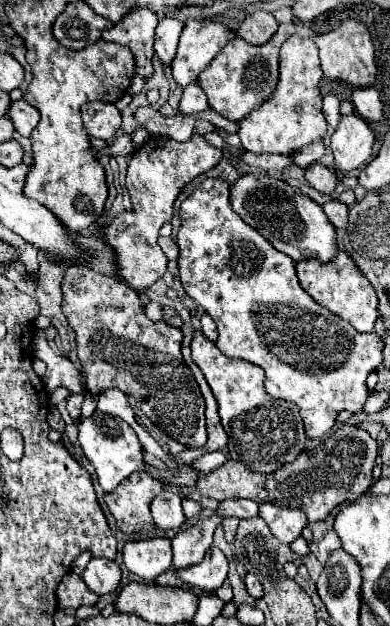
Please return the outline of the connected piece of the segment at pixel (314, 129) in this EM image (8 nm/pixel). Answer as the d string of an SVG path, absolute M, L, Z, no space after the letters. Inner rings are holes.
M290 37L280 49L280 83L274 91L274 97L254 109L248 117L240 121L240 139L246 151L256 155L276 153L276 155L292 155L300 147L318 141L326 135L328 125L322 115L322 95L318 91L318 83L322 79L318 47L310 39Z

